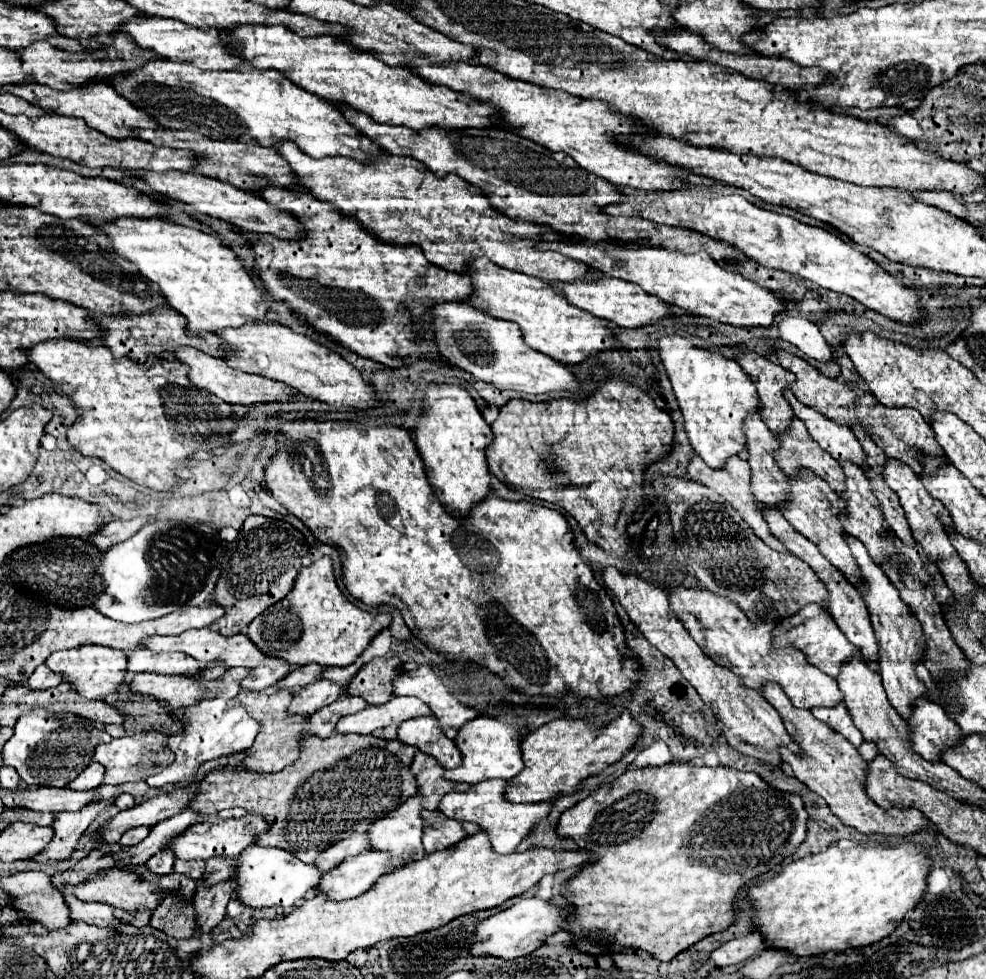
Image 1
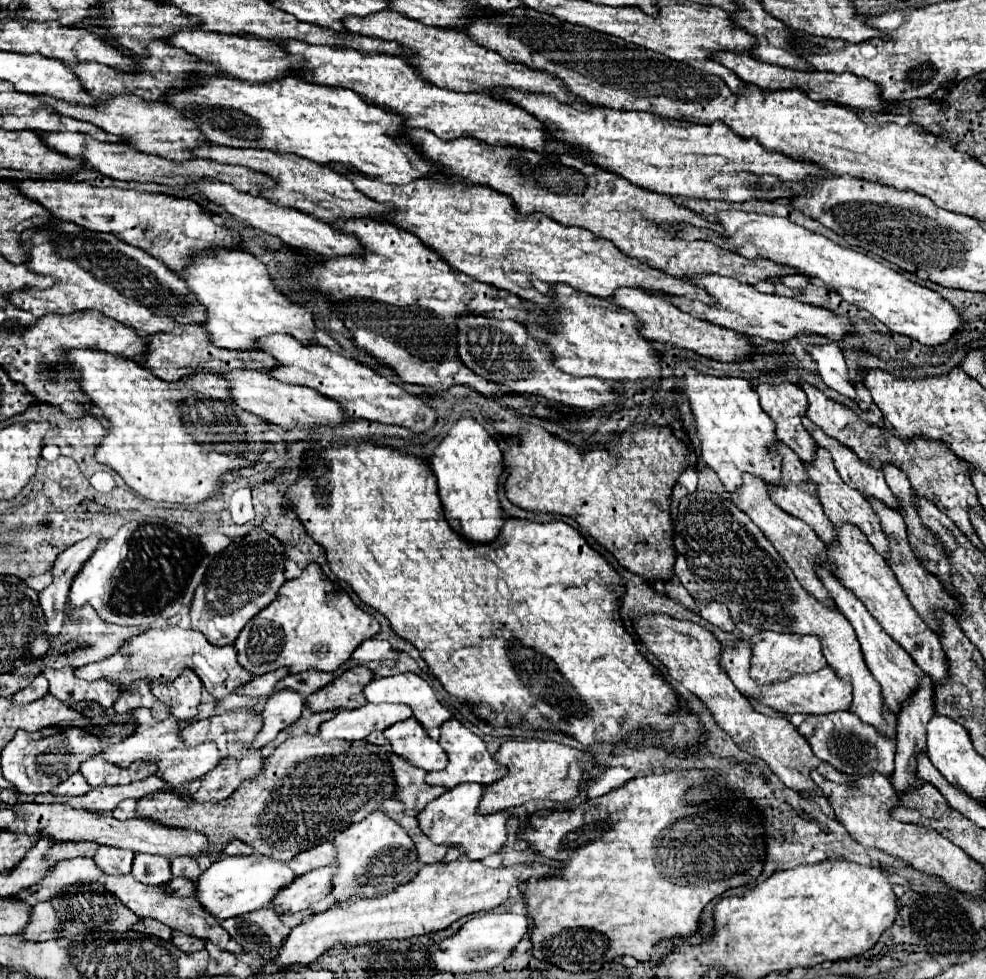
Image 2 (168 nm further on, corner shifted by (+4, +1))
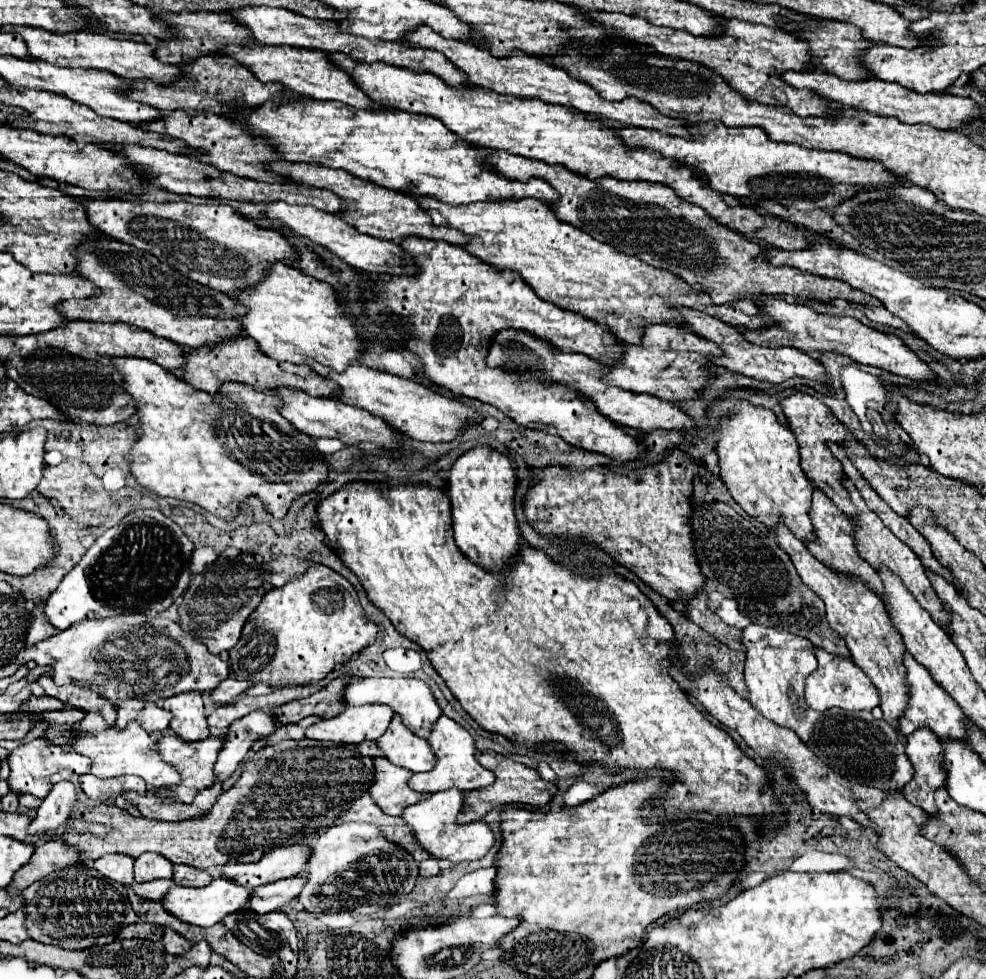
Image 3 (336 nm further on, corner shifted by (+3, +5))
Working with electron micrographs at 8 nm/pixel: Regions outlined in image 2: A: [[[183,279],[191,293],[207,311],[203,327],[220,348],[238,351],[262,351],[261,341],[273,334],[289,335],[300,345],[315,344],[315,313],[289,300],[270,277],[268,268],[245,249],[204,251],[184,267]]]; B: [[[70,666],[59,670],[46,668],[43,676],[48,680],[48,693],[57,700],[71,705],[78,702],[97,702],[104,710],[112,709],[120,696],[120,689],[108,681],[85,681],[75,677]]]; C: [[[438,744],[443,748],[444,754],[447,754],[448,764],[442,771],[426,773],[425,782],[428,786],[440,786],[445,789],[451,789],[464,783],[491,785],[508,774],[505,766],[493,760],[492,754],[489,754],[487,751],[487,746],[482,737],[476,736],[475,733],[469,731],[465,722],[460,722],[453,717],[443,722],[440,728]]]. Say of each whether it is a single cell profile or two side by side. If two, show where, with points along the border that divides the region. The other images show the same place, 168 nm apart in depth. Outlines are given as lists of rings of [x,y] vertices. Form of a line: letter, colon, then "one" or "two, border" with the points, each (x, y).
A: one
B: one
C: one

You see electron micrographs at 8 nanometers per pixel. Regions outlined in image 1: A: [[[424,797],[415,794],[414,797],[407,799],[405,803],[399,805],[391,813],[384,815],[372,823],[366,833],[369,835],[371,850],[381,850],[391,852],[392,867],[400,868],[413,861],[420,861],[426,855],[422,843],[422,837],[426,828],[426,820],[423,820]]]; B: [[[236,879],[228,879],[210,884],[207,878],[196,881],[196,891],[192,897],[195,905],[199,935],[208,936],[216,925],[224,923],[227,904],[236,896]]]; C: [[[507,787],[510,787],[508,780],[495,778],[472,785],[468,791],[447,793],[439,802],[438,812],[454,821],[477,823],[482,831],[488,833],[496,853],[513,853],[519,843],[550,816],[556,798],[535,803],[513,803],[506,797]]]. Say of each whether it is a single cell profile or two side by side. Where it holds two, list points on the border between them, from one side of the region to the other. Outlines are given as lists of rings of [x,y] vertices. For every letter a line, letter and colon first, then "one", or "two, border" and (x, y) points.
A: one
B: one
C: one

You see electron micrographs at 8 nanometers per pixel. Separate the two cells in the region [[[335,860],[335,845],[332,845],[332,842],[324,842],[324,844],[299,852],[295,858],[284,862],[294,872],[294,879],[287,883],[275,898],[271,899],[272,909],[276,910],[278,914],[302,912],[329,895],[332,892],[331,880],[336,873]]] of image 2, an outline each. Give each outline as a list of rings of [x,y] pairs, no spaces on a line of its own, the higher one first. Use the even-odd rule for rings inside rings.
[[[324,842],[324,844],[299,852],[295,858],[291,858],[284,864],[294,872],[294,877],[299,877],[311,872],[311,870],[334,865],[335,860],[335,845],[332,845],[332,842]]]
[[[334,865],[311,870],[303,876],[294,877],[271,899],[271,907],[276,913],[296,913],[311,908],[332,891],[332,878],[336,873]]]

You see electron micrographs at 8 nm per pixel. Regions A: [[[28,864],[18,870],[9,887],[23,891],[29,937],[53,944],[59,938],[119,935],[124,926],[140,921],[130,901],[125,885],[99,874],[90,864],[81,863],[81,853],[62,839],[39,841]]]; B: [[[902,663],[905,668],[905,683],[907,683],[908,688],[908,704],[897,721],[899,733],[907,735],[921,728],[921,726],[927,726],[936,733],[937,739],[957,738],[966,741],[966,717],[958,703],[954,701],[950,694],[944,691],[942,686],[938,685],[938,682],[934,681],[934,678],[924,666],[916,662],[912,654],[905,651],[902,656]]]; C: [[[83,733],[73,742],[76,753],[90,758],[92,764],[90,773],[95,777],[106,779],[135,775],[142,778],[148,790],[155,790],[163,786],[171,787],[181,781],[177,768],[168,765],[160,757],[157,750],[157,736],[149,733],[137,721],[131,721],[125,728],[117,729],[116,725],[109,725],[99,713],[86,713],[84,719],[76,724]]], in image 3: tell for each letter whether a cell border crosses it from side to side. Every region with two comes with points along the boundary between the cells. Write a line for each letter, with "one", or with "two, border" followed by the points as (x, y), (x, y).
A: two, border (81, 863), (51, 871), (45, 877), (34, 881), (23, 891)
B: one
C: one

